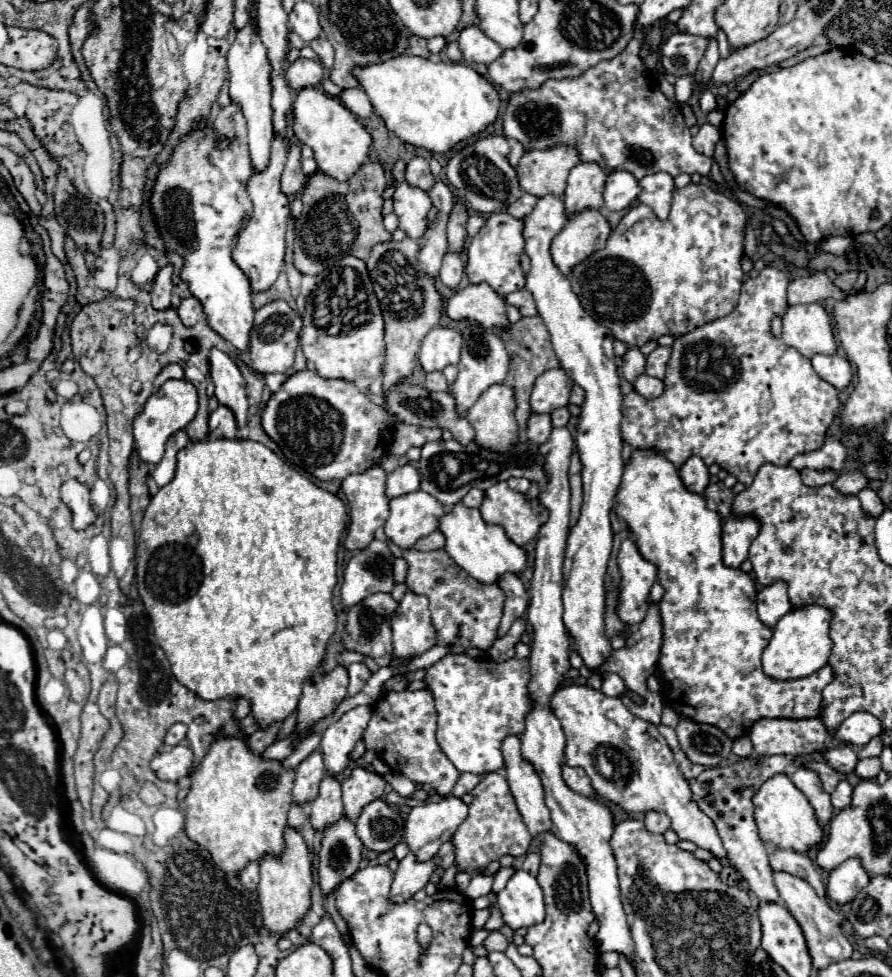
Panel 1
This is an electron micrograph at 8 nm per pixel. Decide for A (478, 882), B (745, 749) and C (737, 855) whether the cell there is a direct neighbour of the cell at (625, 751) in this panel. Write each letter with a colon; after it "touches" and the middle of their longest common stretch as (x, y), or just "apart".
A: apart
B: apart
C: touches (709, 818)

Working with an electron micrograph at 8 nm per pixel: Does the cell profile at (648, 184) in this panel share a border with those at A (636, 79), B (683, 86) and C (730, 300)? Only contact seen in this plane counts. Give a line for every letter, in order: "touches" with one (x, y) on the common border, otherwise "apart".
A: touches (655, 173)
B: apart
C: touches (654, 212)

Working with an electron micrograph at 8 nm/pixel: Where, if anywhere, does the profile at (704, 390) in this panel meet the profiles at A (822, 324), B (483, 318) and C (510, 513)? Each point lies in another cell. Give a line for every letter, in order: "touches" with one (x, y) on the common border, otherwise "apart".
A: touches (795, 348)
B: apart
C: apart

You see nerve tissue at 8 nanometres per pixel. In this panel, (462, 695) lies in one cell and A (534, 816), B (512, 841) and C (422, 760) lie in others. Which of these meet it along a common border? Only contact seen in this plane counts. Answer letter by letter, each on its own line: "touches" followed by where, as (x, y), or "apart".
A: touches (502, 750)
B: touches (492, 771)
C: touches (436, 732)

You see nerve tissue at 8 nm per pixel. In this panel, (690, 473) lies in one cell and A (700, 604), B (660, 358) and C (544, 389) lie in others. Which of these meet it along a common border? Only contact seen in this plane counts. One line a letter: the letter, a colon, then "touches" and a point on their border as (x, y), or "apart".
A: touches (686, 486)
B: apart
C: apart

